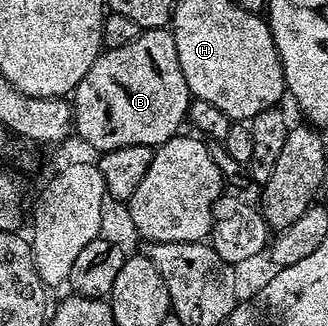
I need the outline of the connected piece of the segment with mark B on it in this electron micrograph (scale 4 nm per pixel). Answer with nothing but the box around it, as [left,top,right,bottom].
[72,29,192,152]

